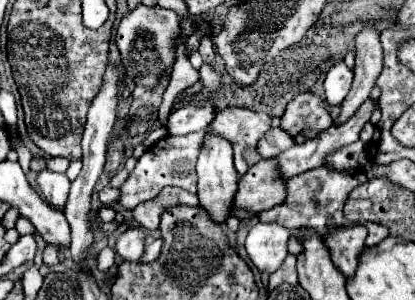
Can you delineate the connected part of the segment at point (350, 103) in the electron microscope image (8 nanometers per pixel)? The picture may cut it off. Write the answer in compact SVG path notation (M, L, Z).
M365 25L365 29L355 37L355 81L341 103L341 113L333 121L333 125L343 125L347 119L355 115L363 101L369 99L371 89L375 87L375 79L383 69L383 49L379 43L379 33L375 25Z

